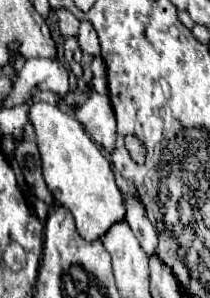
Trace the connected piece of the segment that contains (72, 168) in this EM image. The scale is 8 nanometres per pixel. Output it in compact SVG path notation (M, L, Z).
M33 102L29 106L29 122L33 124L37 148L41 154L43 178L53 198L73 214L75 226L85 240L93 242L93 238L101 238L101 234L105 234L113 222L125 218L123 196L115 186L109 160L103 158L77 118L61 112L57 106Z

